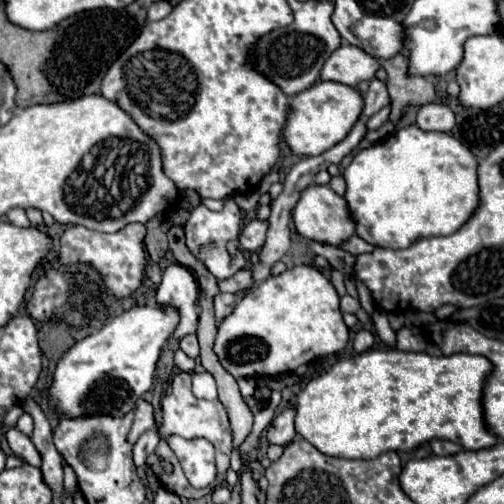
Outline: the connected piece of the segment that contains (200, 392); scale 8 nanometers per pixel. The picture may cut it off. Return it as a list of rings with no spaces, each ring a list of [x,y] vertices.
[[[193,372],[191,376],[193,376],[193,394],[197,398],[207,398],[207,400],[217,398],[215,378],[209,372]]]

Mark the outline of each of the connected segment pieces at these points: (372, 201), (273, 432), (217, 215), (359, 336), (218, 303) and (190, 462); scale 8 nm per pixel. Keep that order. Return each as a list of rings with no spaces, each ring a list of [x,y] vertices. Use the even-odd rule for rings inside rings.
[[[417,124],[411,126],[403,126],[399,128],[393,136],[389,136],[383,142],[377,142],[365,150],[361,150],[353,162],[345,168],[343,176],[347,182],[347,192],[345,192],[345,200],[349,204],[351,216],[353,220],[357,220],[357,234],[367,240],[373,246],[381,246],[381,248],[409,248],[417,238],[429,238],[429,236],[447,236],[451,232],[457,232],[469,218],[471,212],[475,212],[475,204],[479,204],[479,184],[475,184],[475,168],[477,168],[477,160],[475,156],[471,156],[471,150],[461,142],[455,140],[455,136],[447,134],[447,132],[425,132],[421,130]]]
[[[295,406],[285,408],[281,414],[277,414],[267,428],[267,440],[269,444],[281,444],[287,446],[297,436],[295,430]]]
[[[233,198],[223,206],[221,212],[211,212],[205,206],[197,206],[185,224],[187,248],[207,266],[207,270],[217,280],[227,280],[227,278],[235,276],[235,272],[243,270],[247,264],[243,250],[237,244],[239,232],[241,232],[241,212],[239,212],[237,204],[233,202]]]
[[[359,330],[359,332],[355,334],[353,348],[355,348],[355,352],[365,352],[365,350],[369,350],[369,348],[373,346],[373,342],[375,342],[373,332],[369,332],[369,330]]]
[[[217,294],[215,296],[215,318],[217,322],[221,322],[225,316],[229,316],[233,312],[233,308],[237,306],[237,300],[233,294]]]
[[[169,436],[167,440],[171,444],[171,450],[175,450],[179,456],[179,462],[185,468],[185,476],[191,486],[205,488],[215,482],[215,448],[209,440],[183,440],[181,436]]]

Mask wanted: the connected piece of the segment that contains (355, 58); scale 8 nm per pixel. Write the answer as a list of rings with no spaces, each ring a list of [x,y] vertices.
[[[343,44],[335,50],[321,70],[321,80],[333,80],[357,88],[361,82],[369,82],[381,68],[379,60],[361,48]]]

